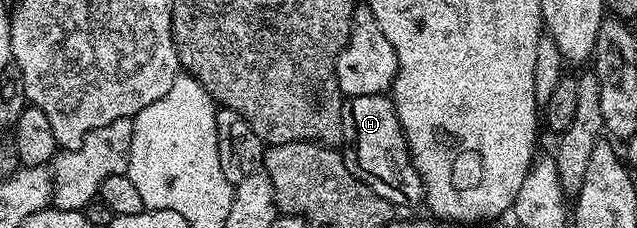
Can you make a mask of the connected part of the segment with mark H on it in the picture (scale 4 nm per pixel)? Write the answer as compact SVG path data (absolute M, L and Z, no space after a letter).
M386 94L346 98L342 104L342 136L354 149L354 154L345 155L348 168L361 182L368 184L376 196L384 196L395 208L423 205L426 186L410 157L394 103Z

